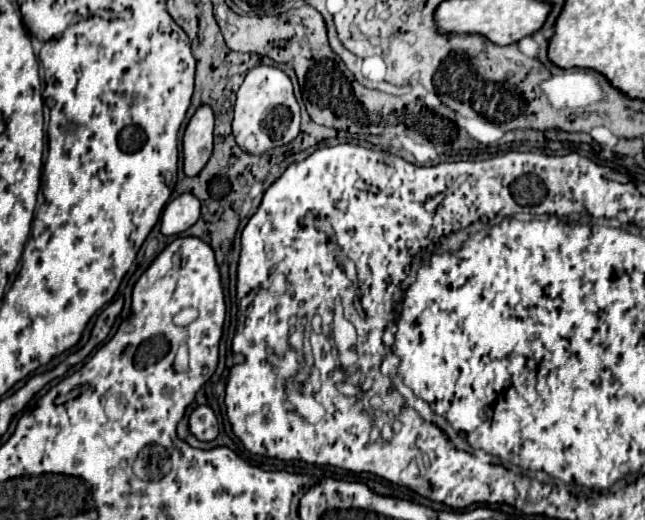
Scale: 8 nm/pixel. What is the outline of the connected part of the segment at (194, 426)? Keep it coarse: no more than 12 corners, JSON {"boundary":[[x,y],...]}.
{"boundary":[[197,406],[189,430],[197,440],[217,438],[217,418],[209,406]]}

